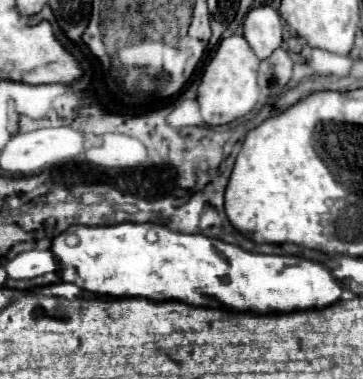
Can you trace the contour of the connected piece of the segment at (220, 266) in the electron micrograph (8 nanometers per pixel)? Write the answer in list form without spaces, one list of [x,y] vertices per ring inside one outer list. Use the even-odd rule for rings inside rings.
[[[117,223],[117,225],[97,225],[97,227],[85,227],[85,225],[71,225],[67,231],[59,233],[57,237],[53,237],[51,241],[51,253],[55,255],[57,259],[57,275],[61,277],[61,281],[65,283],[75,283],[79,285],[81,289],[85,291],[91,291],[91,293],[97,293],[97,295],[111,295],[111,297],[143,297],[143,299],[151,299],[151,301],[183,301],[183,303],[189,303],[189,305],[207,305],[207,307],[227,307],[231,311],[253,311],[253,313],[289,313],[289,311],[303,311],[303,309],[321,309],[321,307],[327,307],[335,301],[339,301],[341,293],[343,293],[343,287],[341,283],[331,275],[331,271],[321,265],[321,263],[315,263],[315,261],[309,261],[309,259],[303,259],[303,257],[283,257],[283,255],[259,255],[259,253],[251,253],[251,251],[245,251],[241,249],[239,245],[231,245],[231,243],[225,243],[221,239],[211,239],[211,237],[205,237],[205,235],[187,235],[187,233],[177,233],[177,231],[169,231],[169,227],[165,225],[159,225],[159,223]],[[153,231],[155,233],[155,241],[149,241],[147,239],[147,233]],[[71,237],[77,237],[77,243],[71,245]]]

